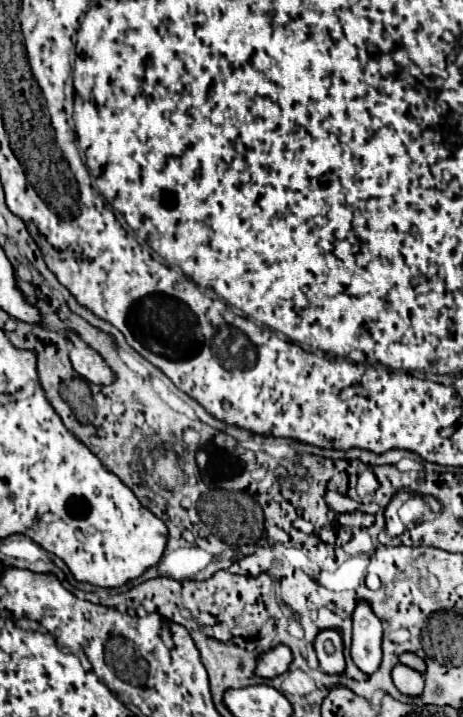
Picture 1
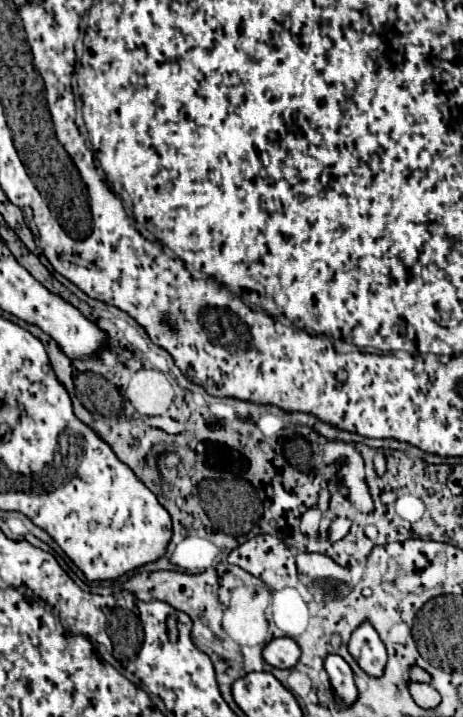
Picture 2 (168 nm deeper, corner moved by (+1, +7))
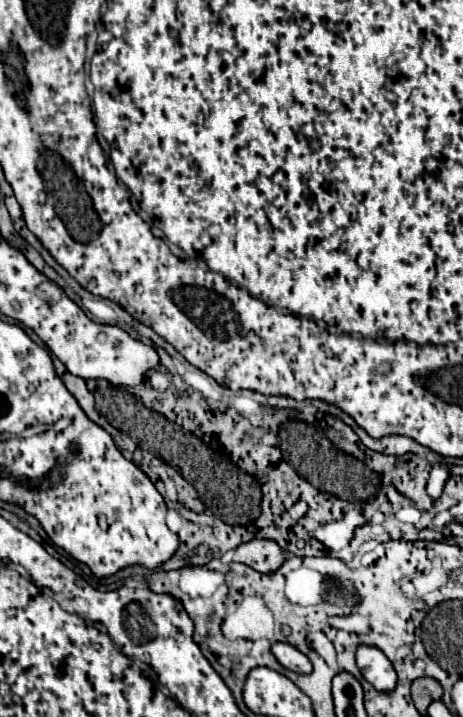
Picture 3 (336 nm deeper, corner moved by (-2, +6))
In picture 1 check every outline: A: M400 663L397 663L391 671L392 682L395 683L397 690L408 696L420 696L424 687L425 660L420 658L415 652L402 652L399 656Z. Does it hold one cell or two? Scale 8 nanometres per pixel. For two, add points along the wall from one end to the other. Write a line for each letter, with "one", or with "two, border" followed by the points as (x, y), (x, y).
A: two, border (400, 663), (402, 662), (417, 669), (423, 674)

